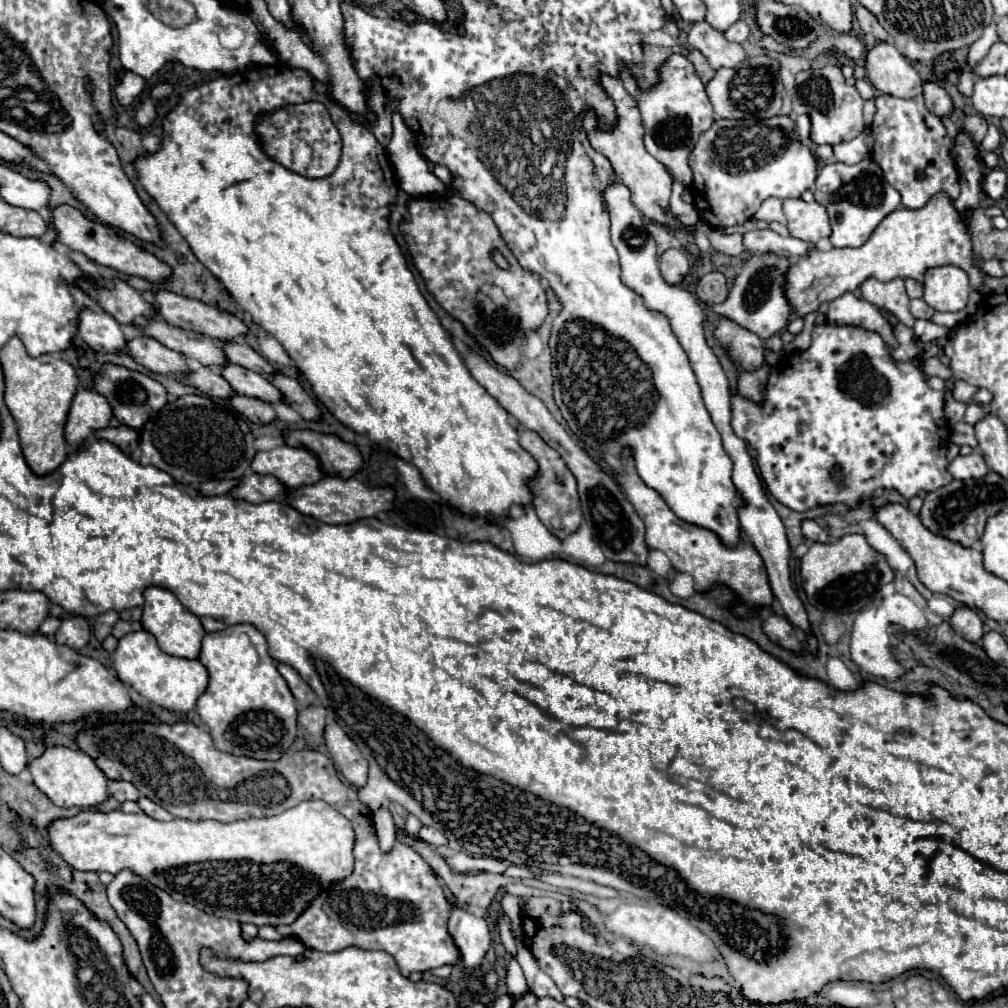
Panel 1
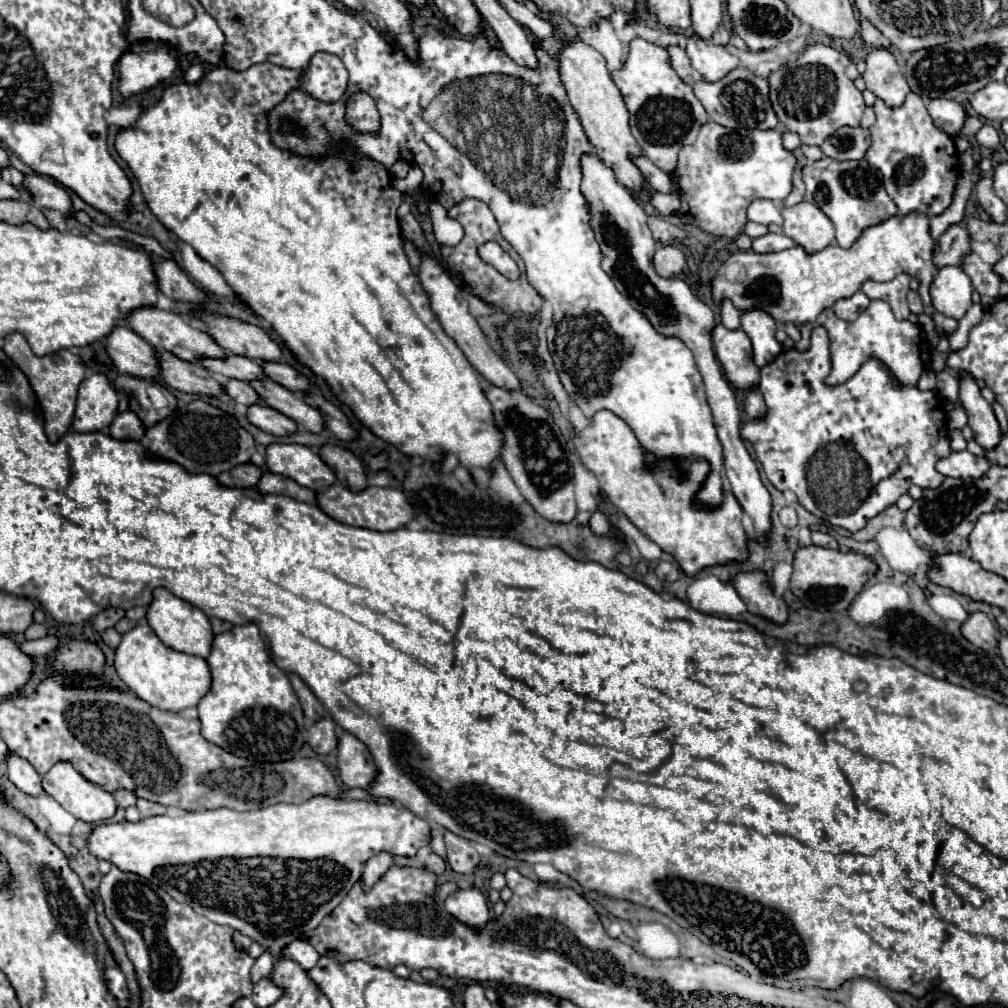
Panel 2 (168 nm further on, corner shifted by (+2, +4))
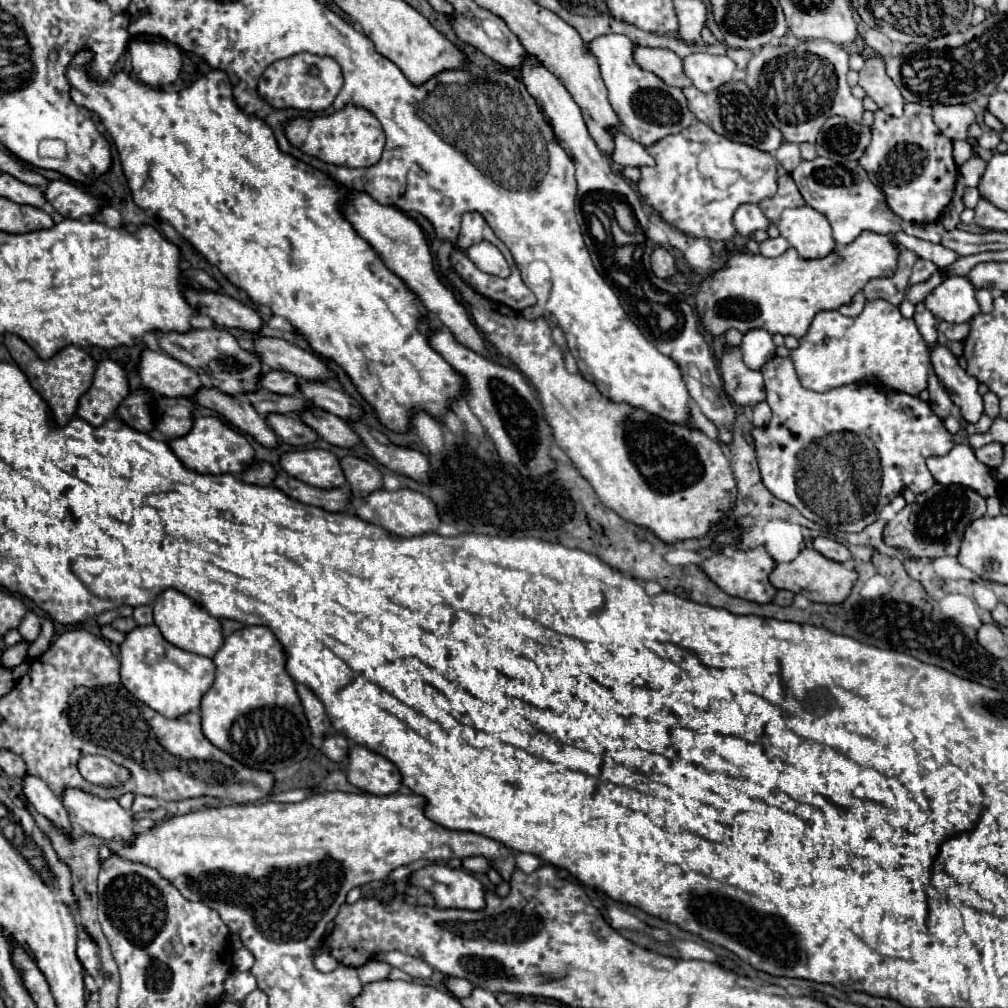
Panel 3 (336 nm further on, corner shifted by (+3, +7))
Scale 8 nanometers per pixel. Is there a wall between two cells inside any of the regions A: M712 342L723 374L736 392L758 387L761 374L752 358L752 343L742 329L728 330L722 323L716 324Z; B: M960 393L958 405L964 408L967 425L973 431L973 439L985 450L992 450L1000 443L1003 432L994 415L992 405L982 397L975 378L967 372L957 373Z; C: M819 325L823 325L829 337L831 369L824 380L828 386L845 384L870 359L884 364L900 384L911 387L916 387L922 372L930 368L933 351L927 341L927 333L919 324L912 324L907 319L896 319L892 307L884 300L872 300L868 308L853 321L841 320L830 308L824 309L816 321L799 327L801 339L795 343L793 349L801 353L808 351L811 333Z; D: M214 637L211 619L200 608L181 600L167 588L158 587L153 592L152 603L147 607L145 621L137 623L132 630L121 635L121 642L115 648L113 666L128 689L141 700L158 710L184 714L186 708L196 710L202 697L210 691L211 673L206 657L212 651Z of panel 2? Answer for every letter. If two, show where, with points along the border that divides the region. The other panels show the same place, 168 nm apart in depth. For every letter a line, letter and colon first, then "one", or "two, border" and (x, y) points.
A: one
B: one
C: one
D: two, border (146, 620), (152, 631), (169, 647), (198, 655), (205, 659)

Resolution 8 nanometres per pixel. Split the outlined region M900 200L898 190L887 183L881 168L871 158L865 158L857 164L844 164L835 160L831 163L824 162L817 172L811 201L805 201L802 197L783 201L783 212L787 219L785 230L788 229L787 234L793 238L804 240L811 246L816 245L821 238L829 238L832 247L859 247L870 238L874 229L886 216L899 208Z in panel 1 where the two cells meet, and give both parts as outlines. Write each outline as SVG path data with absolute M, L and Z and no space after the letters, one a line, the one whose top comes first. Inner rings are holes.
M871 158L857 164L833 161L820 166L812 190L812 200L823 203L831 223L832 247L859 247L870 238L878 224L901 205L900 194L887 183L882 170Z
M802 197L790 198L783 201L783 212L787 219L785 230L788 229L787 234L793 238L814 246L821 238L830 237L831 223L823 203L805 201Z

